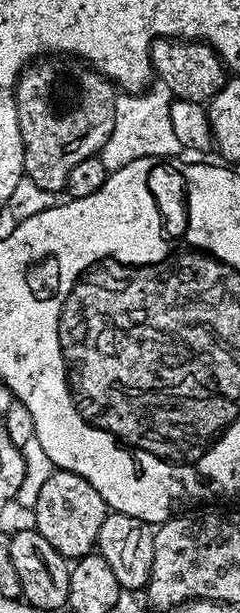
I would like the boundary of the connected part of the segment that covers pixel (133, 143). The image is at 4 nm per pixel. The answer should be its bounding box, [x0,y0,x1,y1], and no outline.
[98,79,181,171]

